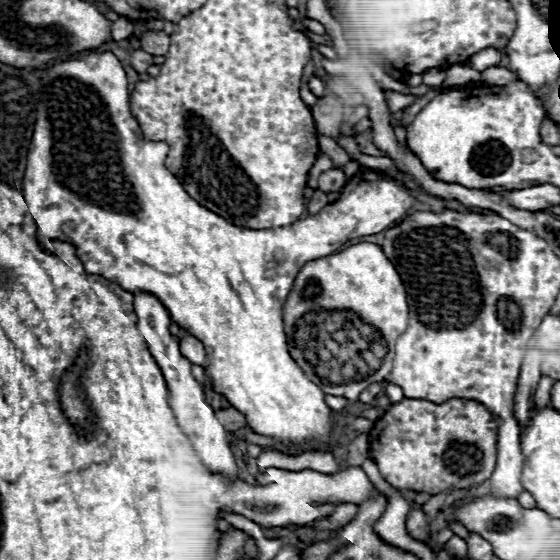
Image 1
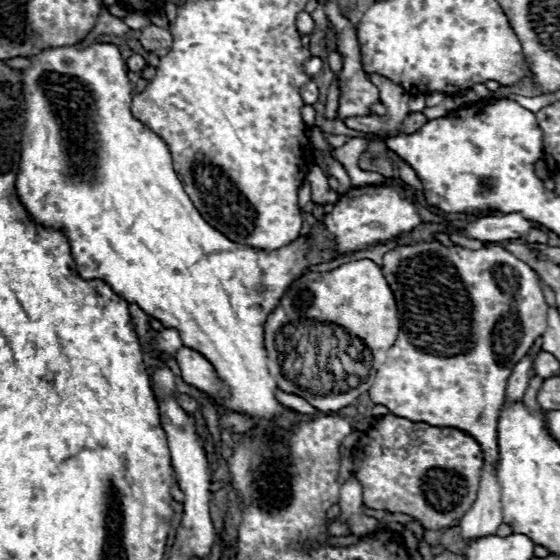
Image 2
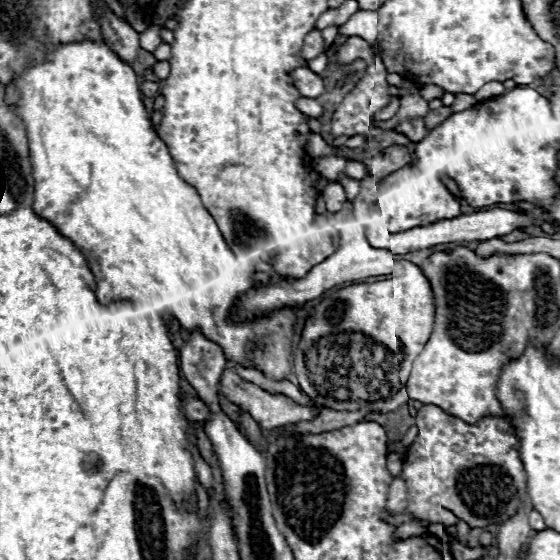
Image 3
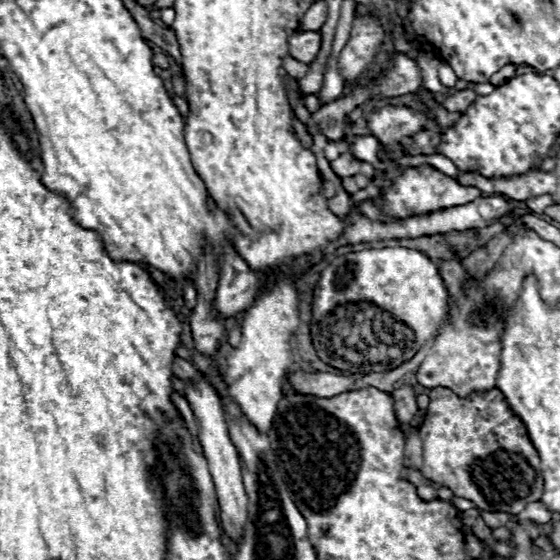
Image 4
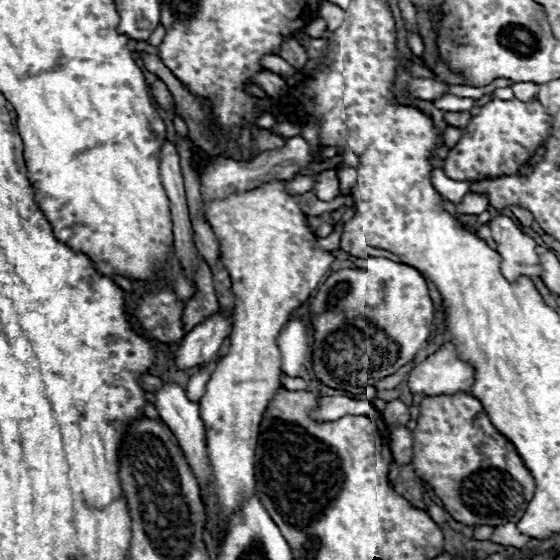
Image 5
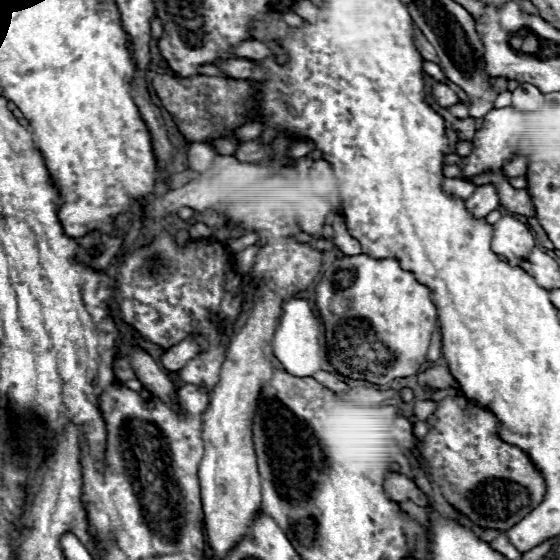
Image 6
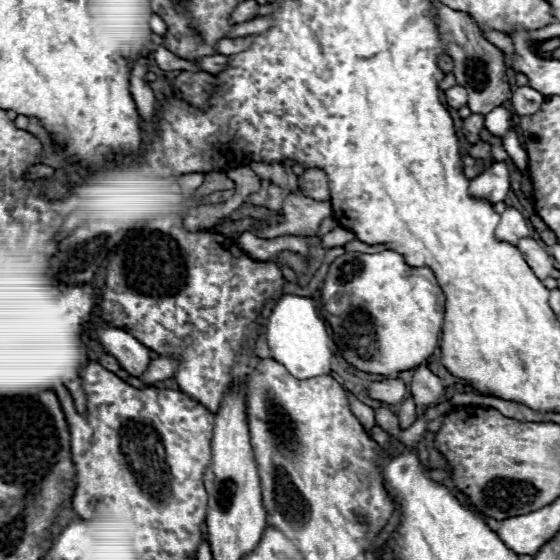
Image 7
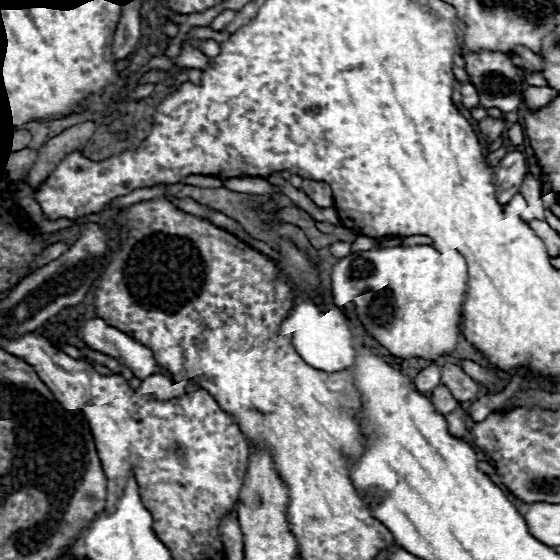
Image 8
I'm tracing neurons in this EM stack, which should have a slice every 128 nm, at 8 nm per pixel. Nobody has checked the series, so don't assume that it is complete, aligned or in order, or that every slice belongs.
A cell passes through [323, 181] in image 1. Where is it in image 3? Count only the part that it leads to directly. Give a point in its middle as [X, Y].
[334, 196]

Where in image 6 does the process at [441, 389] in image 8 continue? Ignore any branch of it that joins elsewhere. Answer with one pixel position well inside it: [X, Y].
[402, 431]

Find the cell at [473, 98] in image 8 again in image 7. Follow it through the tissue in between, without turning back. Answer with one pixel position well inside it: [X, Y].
[458, 98]

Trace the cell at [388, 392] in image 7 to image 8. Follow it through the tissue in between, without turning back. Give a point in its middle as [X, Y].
[427, 380]

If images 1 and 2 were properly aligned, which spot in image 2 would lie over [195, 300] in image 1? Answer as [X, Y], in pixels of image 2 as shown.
[183, 307]

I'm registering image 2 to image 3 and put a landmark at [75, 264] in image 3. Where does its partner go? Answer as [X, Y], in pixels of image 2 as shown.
[55, 237]

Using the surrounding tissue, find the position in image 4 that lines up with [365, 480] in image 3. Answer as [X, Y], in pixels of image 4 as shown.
[373, 452]

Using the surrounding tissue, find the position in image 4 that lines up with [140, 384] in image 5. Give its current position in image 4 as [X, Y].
[153, 360]

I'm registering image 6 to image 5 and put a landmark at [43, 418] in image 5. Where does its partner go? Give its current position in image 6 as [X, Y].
[43, 411]

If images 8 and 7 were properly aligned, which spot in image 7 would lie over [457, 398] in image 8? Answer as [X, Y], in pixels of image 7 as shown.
[430, 405]

